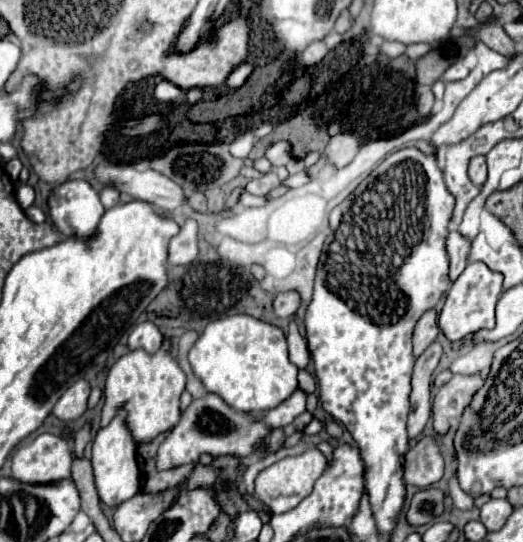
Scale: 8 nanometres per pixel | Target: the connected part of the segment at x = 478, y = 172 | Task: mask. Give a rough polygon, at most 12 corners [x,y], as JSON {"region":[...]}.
{"region":[[485,156],[469,162],[469,178],[481,186],[487,178]]}

